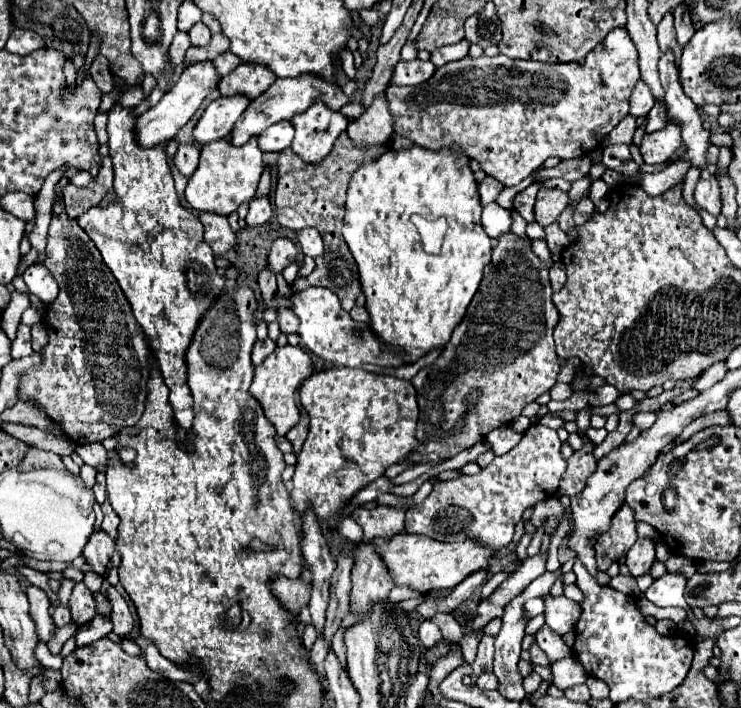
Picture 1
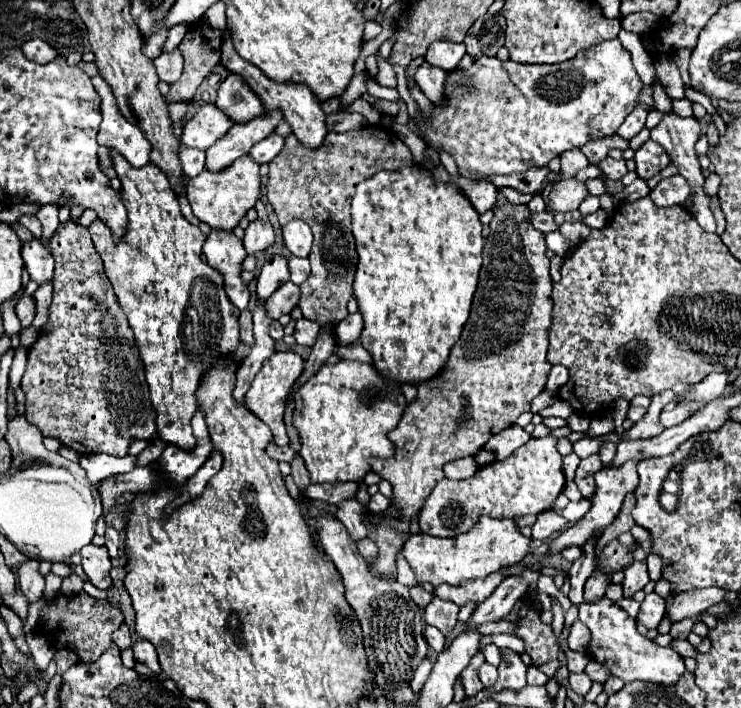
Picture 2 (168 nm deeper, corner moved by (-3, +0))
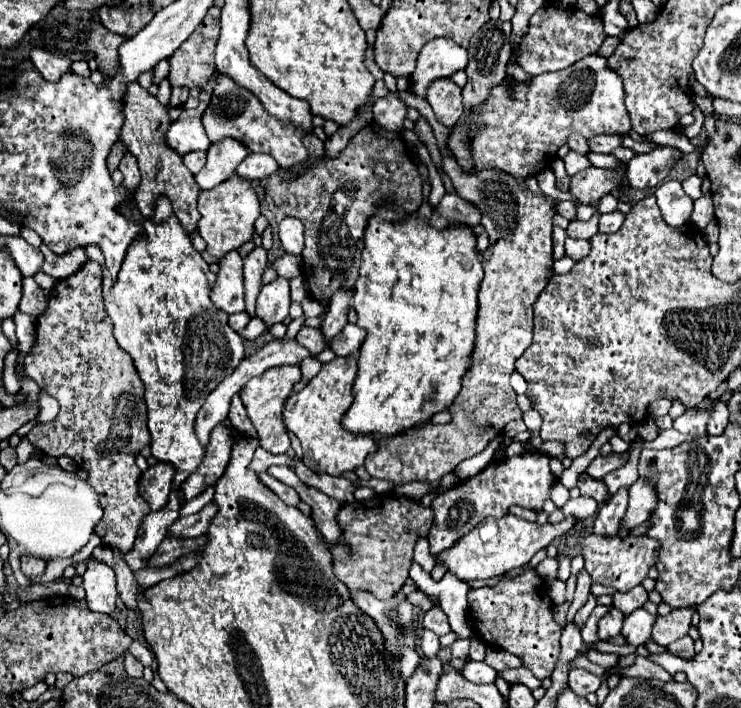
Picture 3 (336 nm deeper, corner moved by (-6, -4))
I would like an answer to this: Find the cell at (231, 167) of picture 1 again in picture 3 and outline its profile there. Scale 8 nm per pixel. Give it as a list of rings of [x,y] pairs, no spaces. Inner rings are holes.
[[[233,174],[229,180],[219,184],[213,190],[205,190],[199,194],[199,234],[207,242],[207,252],[215,258],[223,258],[227,252],[237,250],[245,242],[253,240],[253,224],[259,218],[259,200],[253,190],[253,182],[239,178]]]

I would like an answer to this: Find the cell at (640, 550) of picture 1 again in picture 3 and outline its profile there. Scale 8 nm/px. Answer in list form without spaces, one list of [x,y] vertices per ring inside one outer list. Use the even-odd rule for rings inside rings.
[[[635,586],[629,592],[615,592],[613,594],[613,606],[619,608],[625,616],[629,616],[633,610],[641,608],[647,602],[647,592],[643,586]]]

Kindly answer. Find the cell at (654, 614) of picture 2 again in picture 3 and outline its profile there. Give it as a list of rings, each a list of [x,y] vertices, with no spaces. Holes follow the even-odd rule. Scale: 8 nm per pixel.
[[[639,608],[631,616],[625,618],[621,634],[625,636],[627,644],[639,646],[639,644],[643,644],[645,640],[651,638],[651,626],[653,626],[653,622],[655,622],[655,616],[651,616],[647,610]]]

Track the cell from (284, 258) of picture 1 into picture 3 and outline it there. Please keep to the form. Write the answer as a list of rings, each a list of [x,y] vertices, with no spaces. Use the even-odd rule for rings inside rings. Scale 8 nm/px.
[[[277,278],[275,282],[263,286],[257,298],[257,316],[265,322],[267,330],[289,316],[289,302],[289,280]]]

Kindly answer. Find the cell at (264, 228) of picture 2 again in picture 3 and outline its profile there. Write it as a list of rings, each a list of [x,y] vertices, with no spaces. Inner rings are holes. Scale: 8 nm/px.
[[[259,246],[245,258],[245,312],[251,318],[255,316],[255,300],[263,286],[261,276],[265,268],[267,268],[267,250]]]

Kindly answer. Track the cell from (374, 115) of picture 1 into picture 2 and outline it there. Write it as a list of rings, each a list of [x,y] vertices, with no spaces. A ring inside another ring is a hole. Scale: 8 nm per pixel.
[[[378,58],[378,68],[380,68],[380,72],[378,72],[376,80],[378,80],[378,84],[380,84],[380,86],[397,85],[396,72],[394,72],[394,70],[392,70],[392,66],[388,64],[388,60]]]

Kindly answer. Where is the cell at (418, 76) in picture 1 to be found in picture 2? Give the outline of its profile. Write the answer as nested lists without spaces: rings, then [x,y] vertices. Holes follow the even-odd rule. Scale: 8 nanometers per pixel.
[[[422,64],[416,68],[414,80],[418,84],[418,88],[426,94],[426,98],[430,102],[438,102],[444,94],[444,78],[446,72],[442,68],[436,68],[432,64]]]

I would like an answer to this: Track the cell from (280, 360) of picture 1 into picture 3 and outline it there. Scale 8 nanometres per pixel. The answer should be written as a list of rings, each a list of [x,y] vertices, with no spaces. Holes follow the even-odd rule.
[[[279,366],[279,368],[267,370],[263,376],[257,376],[253,380],[249,380],[249,384],[243,386],[241,392],[239,392],[241,402],[243,402],[245,410],[247,410],[247,416],[253,422],[255,430],[257,430],[259,446],[265,448],[271,454],[285,454],[291,448],[291,440],[289,440],[287,428],[283,424],[281,412],[283,412],[283,402],[289,398],[293,386],[299,380],[301,380],[299,366]]]

